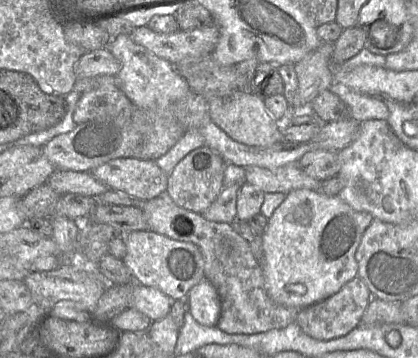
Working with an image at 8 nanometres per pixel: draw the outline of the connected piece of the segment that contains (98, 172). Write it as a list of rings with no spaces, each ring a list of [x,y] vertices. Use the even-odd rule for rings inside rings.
[[[115,158],[90,173],[109,190],[124,192],[140,200],[155,199],[167,190],[167,174],[154,160]]]

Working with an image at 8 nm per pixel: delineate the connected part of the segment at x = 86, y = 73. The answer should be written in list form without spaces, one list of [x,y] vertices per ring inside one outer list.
[[[107,48],[85,52],[74,66],[76,79],[101,75],[117,76],[120,62]]]

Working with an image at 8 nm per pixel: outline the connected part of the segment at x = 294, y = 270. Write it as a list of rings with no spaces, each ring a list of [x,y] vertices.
[[[311,189],[287,193],[269,218],[262,235],[264,256],[261,268],[268,295],[280,305],[300,310],[338,292],[345,283],[357,277],[358,266],[354,255],[372,220],[372,215],[352,209],[338,196],[327,196]]]

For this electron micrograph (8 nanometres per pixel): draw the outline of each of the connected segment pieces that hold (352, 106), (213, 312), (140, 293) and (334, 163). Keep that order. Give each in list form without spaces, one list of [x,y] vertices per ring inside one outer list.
[[[334,82],[330,90],[337,94],[348,106],[350,117],[358,121],[385,120],[389,118],[389,109],[385,102],[352,90],[339,82]]]
[[[204,278],[187,293],[188,311],[196,322],[203,326],[216,326],[220,313],[221,301],[217,290]]]
[[[134,284],[133,304],[142,314],[150,320],[158,321],[167,316],[171,310],[173,300],[156,288]]]
[[[313,150],[307,152],[297,164],[307,175],[321,182],[336,176],[340,170],[338,152],[335,151]]]

